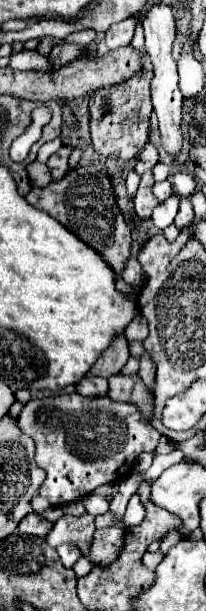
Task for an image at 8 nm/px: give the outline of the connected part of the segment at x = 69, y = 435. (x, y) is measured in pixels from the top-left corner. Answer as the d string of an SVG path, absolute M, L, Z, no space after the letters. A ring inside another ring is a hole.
M78 391L48 399L32 399L24 405L16 423L22 429L22 433L30 435L36 443L36 463L46 471L40 495L46 497L54 507L78 501L106 483L122 481L132 471L134 459L138 459L138 455L144 451L154 451L160 441L160 433L142 419L134 405L116 403L110 397L86 399Z

